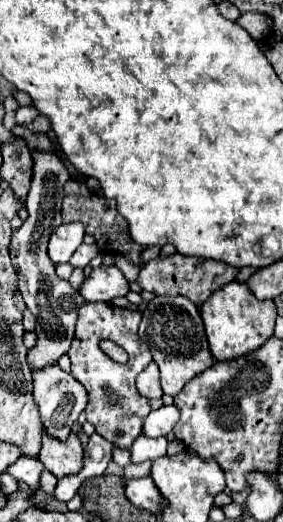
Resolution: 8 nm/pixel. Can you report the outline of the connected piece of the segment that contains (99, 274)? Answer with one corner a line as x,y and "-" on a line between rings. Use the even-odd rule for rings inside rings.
101,264
93,268
91,274
79,286
79,294
87,302
109,302
117,296
125,296
129,292
129,282
117,266

